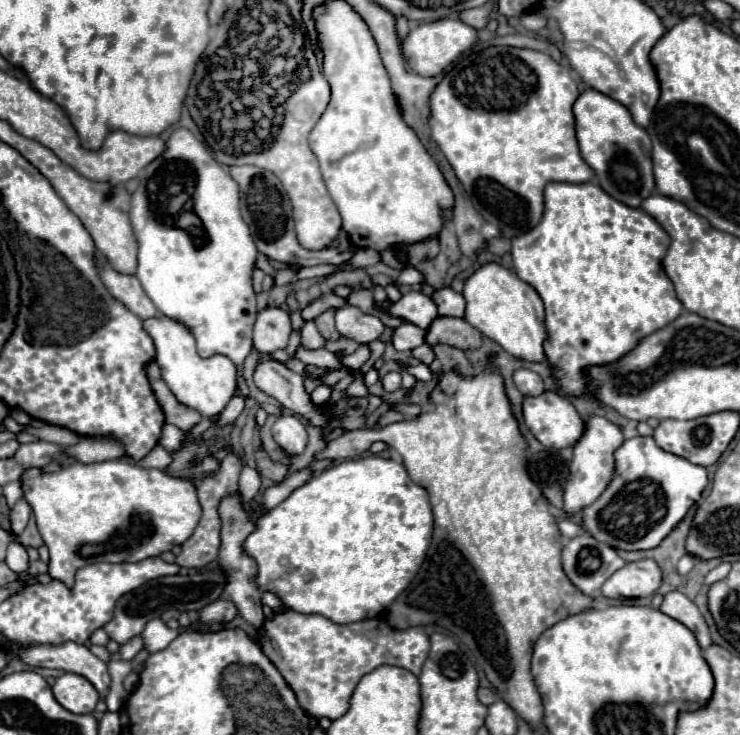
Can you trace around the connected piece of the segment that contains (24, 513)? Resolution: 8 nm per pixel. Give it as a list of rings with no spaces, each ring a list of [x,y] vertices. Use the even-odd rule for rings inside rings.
[[[22,498],[22,500],[18,500],[18,502],[14,504],[14,508],[12,508],[12,512],[10,512],[12,532],[14,532],[16,536],[24,530],[26,522],[28,522],[28,516],[30,516],[30,506],[28,506],[28,502],[24,502],[24,498]]]

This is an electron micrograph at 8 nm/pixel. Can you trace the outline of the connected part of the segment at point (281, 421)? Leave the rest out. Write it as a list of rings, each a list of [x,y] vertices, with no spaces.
[[[292,414],[280,416],[276,420],[276,424],[272,426],[272,436],[278,442],[278,446],[286,454],[290,454],[290,456],[302,454],[304,448],[306,448],[306,444],[308,444],[306,426],[296,416],[292,416]]]

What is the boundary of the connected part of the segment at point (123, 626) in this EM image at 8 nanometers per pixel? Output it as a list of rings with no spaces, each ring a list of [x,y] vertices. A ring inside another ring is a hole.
[[[220,566],[214,568],[204,568],[204,570],[192,570],[194,574],[176,574],[176,576],[162,576],[156,580],[146,582],[144,586],[124,594],[114,610],[112,622],[104,626],[106,634],[116,640],[120,646],[128,644],[132,638],[140,636],[146,622],[152,618],[160,618],[166,610],[178,610],[178,612],[192,612],[192,610],[202,610],[204,606],[220,600],[224,596],[224,570]]]

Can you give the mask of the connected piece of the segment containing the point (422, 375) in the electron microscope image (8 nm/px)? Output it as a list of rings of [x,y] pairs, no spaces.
[[[400,364],[400,366],[404,366],[404,368],[406,368],[410,374],[414,374],[418,380],[430,382],[430,380],[436,378],[436,374],[430,370],[428,364],[418,364],[418,366],[406,366],[406,364]]]

